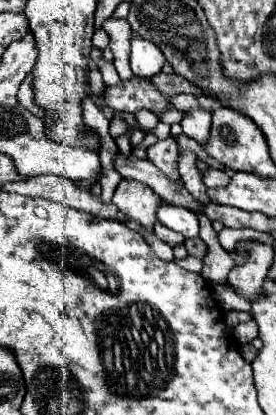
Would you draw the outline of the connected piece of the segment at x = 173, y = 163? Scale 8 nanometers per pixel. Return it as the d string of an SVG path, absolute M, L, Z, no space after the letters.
M173 137L159 139L155 145L151 145L147 149L147 159L171 181L183 183L177 171L177 141L173 141Z

